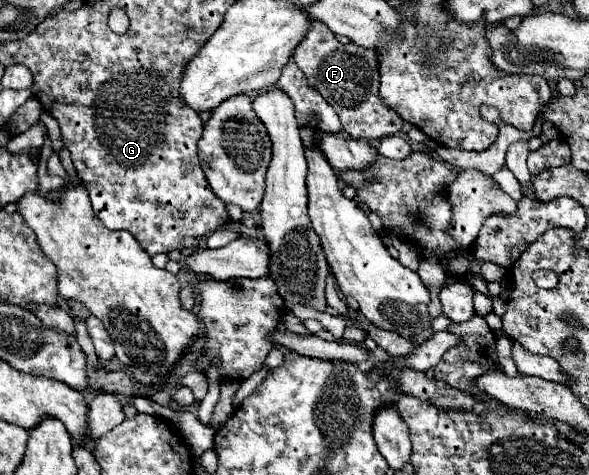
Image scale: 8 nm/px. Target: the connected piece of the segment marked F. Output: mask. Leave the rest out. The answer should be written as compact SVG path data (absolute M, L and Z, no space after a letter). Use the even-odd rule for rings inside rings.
M320 21L312 23L312 31L302 39L294 51L294 61L308 79L308 85L316 89L326 101L332 101L343 130L353 139L382 139L402 131L404 119L388 107L380 93L380 57L374 49L364 49L356 43L342 45L334 33Z

